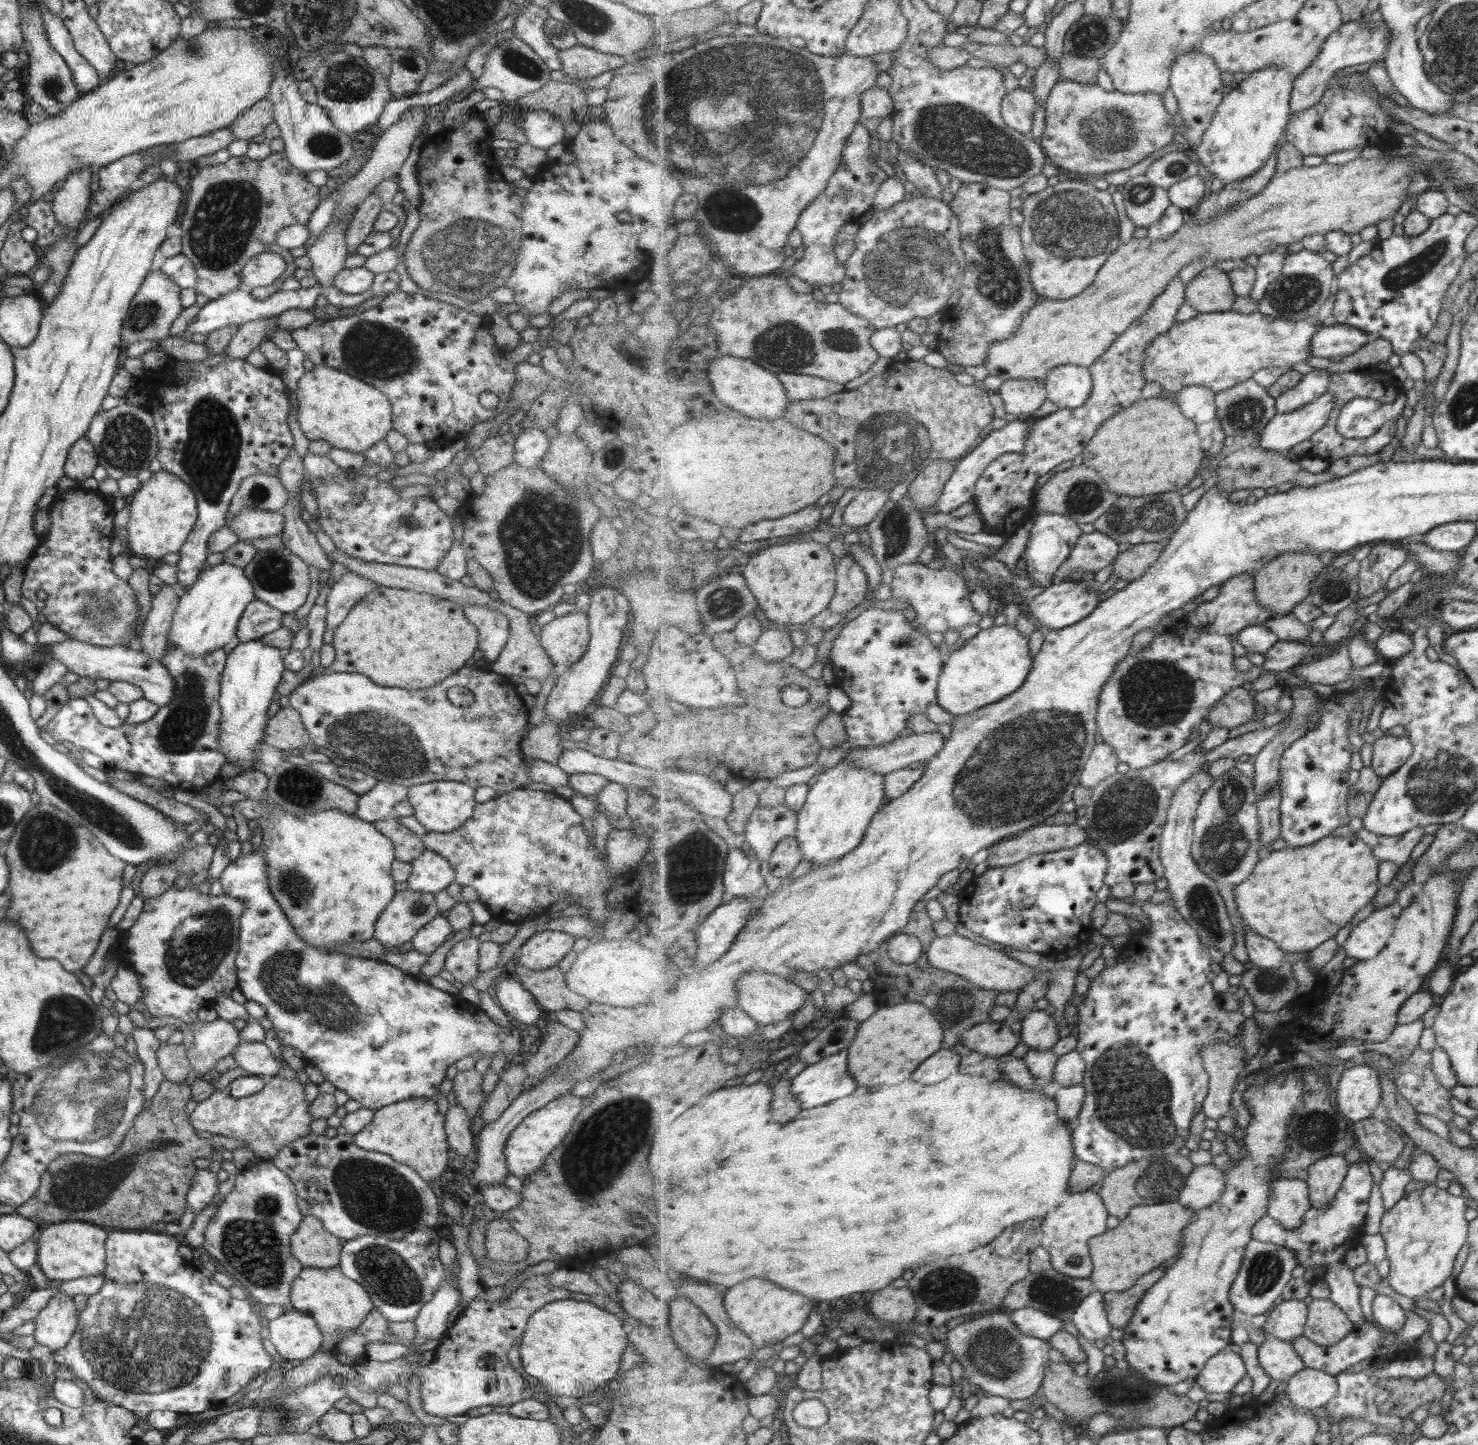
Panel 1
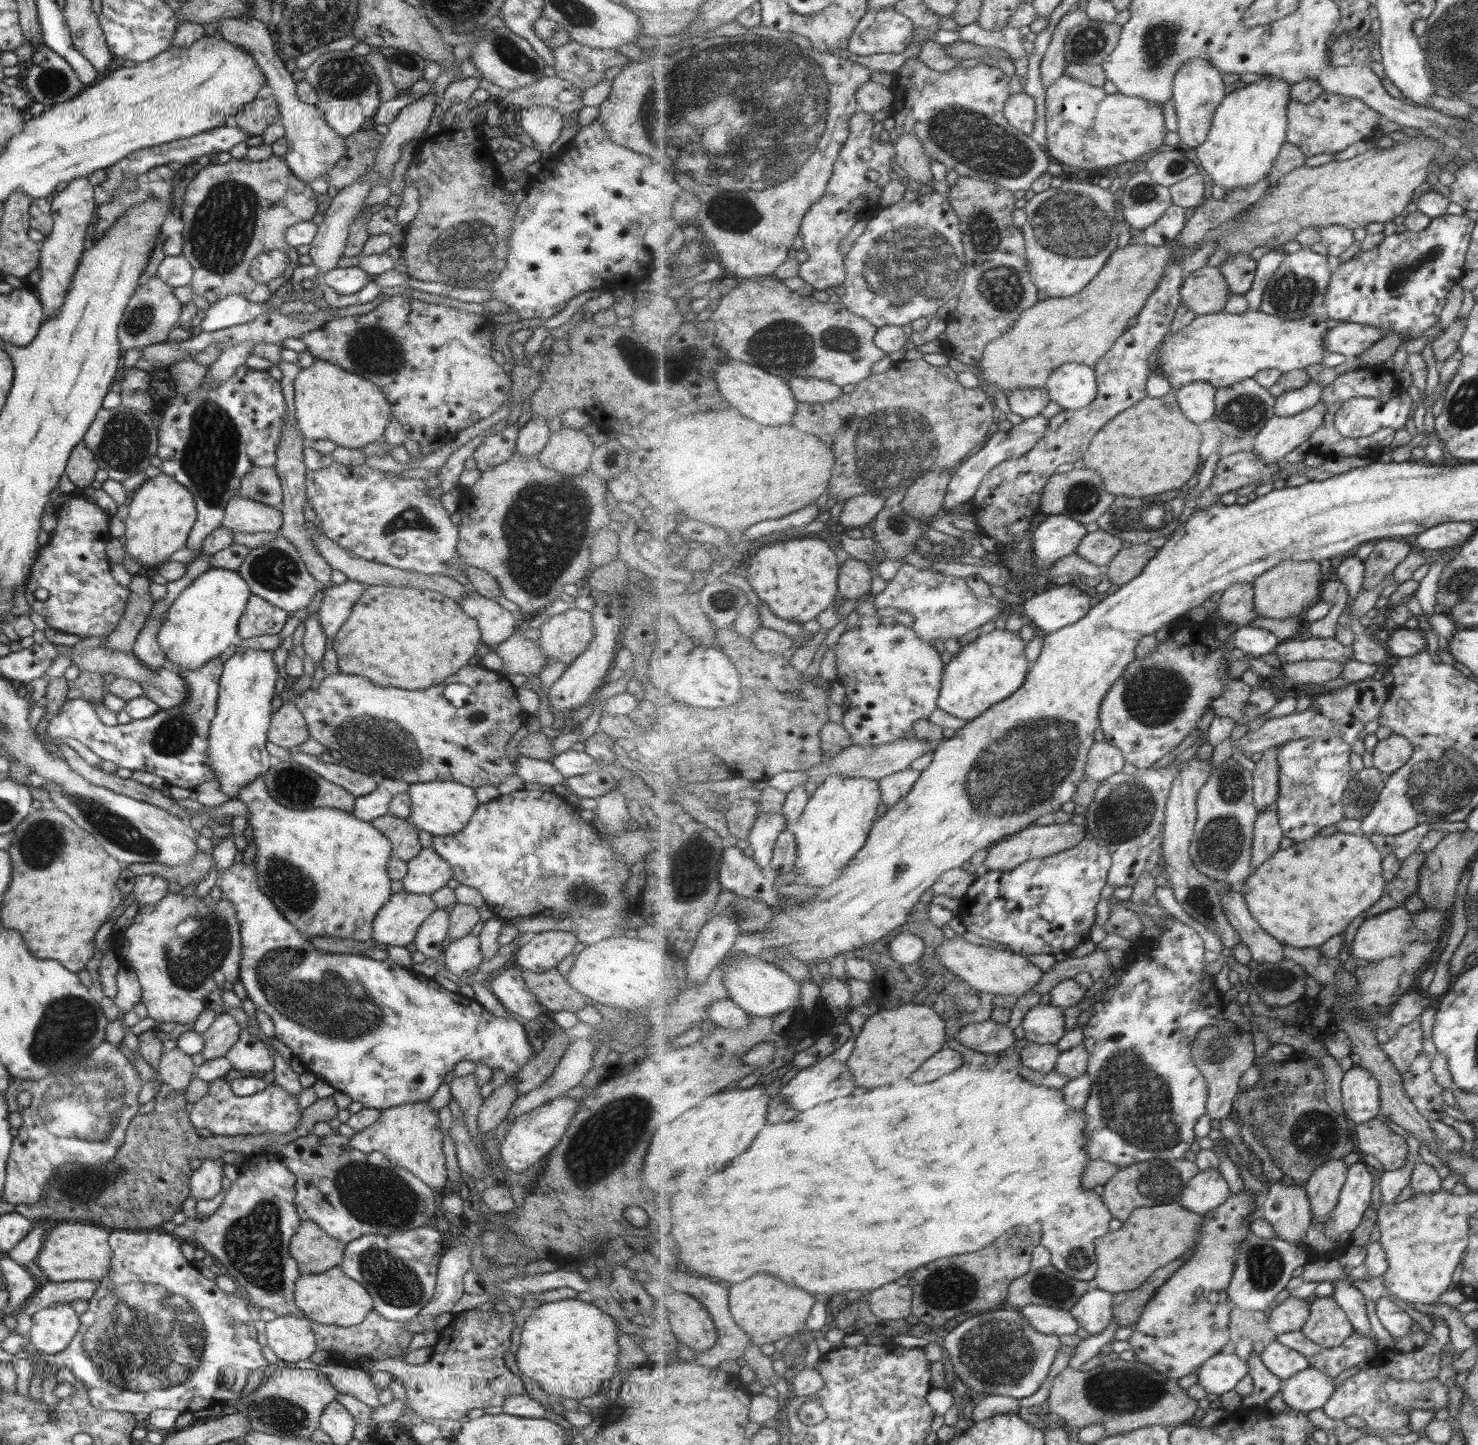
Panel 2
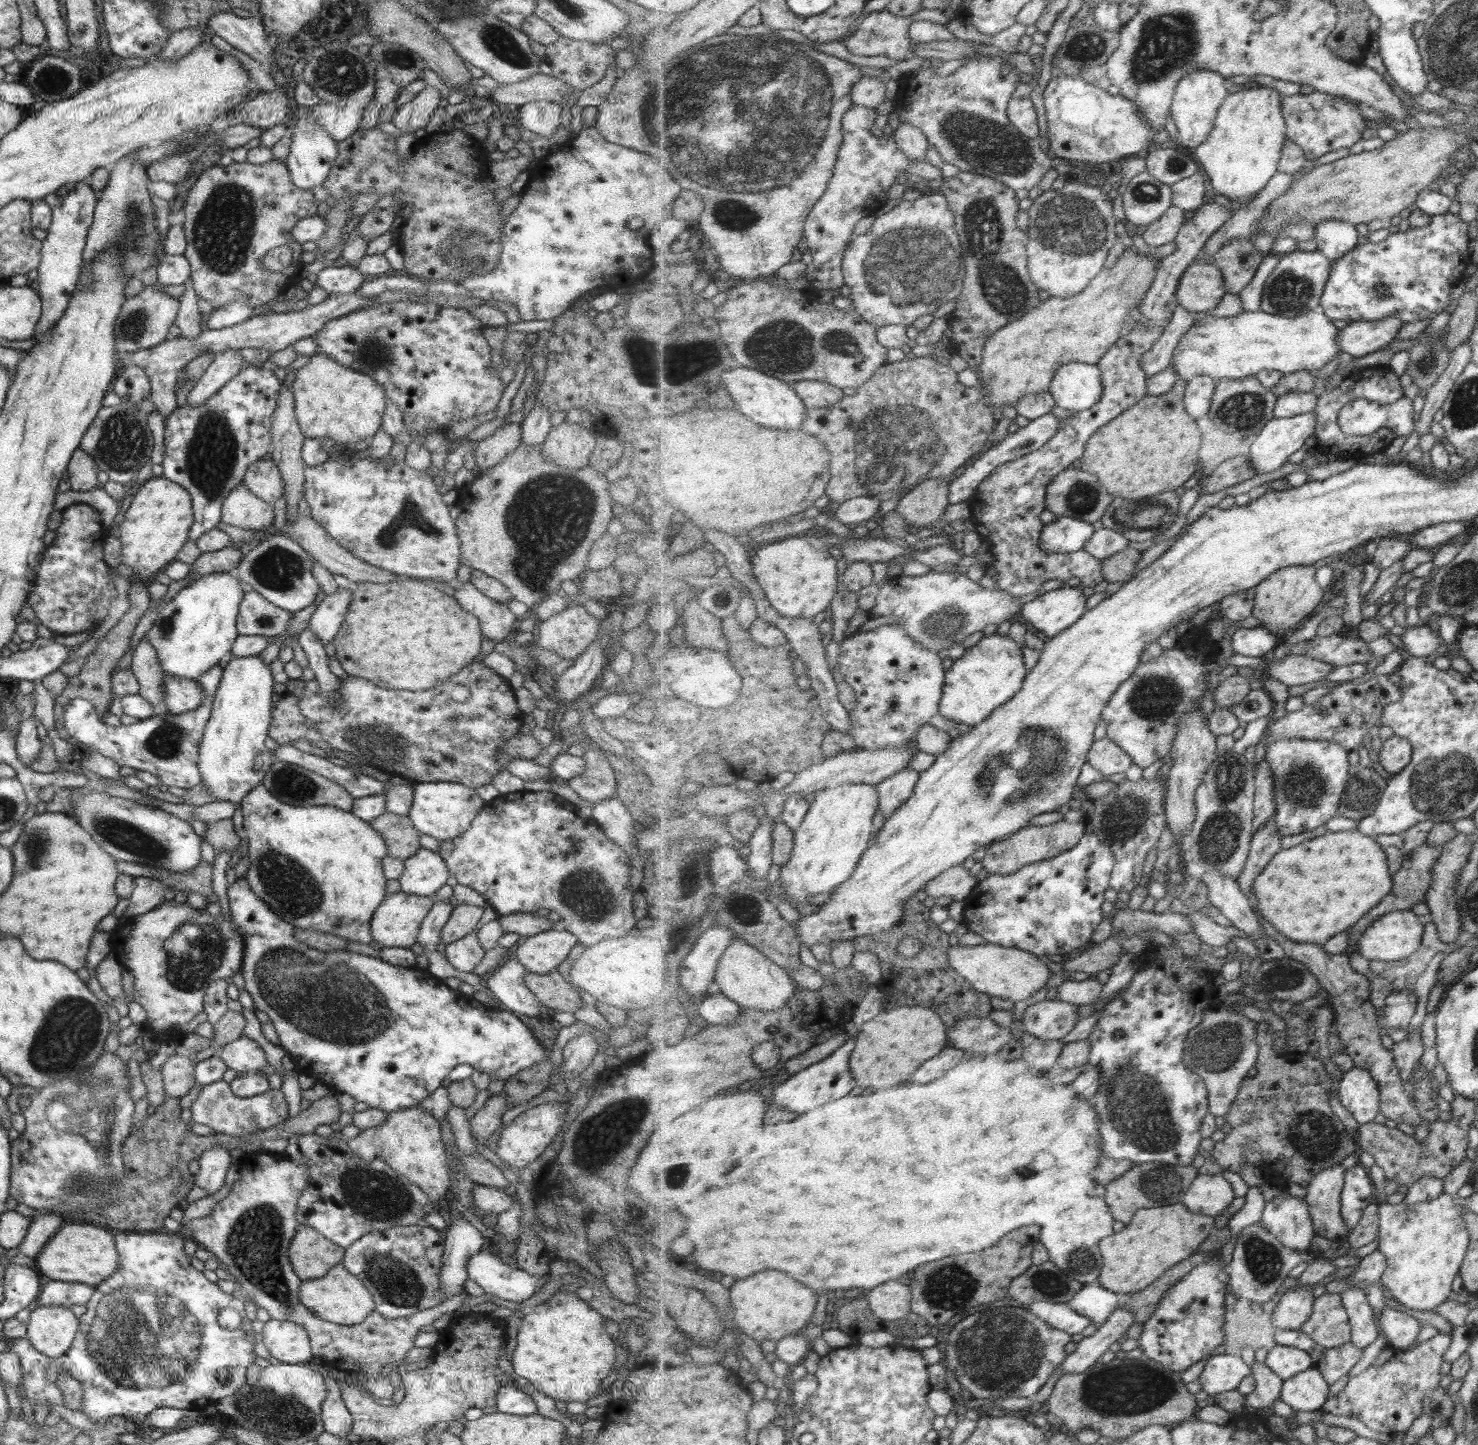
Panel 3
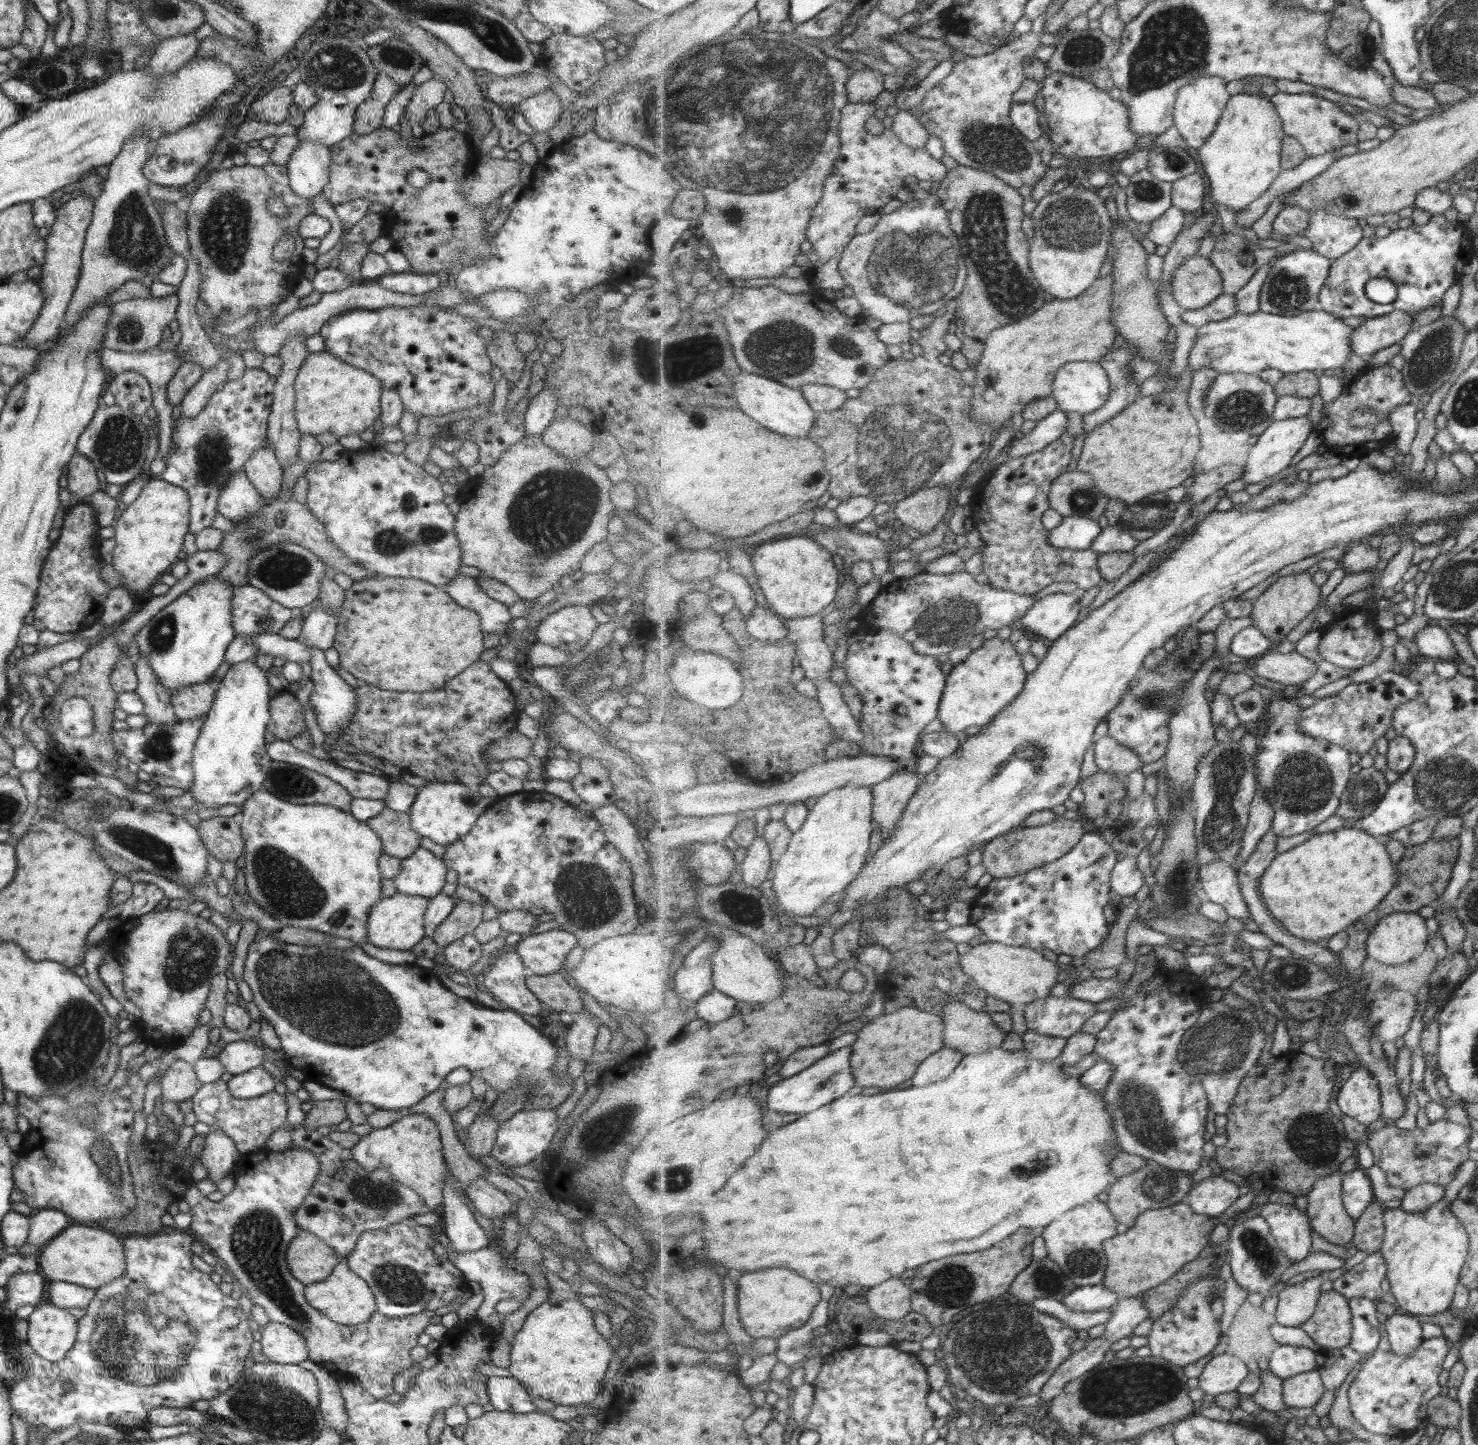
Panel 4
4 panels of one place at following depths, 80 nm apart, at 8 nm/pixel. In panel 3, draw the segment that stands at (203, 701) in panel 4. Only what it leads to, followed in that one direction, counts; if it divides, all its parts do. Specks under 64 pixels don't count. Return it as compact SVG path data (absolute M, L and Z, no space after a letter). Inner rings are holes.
M162 672L162 701L167 712L181 714L200 703L202 692L195 680Z

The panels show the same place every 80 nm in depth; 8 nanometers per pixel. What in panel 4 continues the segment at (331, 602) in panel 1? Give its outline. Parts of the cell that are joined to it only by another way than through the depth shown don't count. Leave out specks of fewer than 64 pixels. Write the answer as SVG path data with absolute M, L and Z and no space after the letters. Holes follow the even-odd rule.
M317 605L304 615L301 633L296 640L311 648L327 650L332 647L339 614Z

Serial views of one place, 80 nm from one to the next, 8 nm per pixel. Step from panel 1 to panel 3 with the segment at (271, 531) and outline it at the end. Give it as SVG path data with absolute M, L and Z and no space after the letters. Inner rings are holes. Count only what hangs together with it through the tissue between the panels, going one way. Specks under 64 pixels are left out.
M240 482L240 485L223 499L220 522L242 530L261 531L267 529L267 526L272 526L272 507L271 503L265 503L253 496Z

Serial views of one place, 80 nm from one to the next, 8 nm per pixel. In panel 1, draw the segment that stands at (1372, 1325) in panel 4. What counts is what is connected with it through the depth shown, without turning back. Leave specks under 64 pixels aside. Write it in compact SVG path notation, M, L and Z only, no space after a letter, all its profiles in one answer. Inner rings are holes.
M1363 1159L1350 1164L1346 1180L1341 1190L1335 1195L1334 1201L1324 1207L1311 1207L1306 1212L1302 1225L1297 1229L1285 1228L1276 1218L1265 1215L1254 1226L1253 1237L1263 1242L1277 1243L1279 1246L1290 1248L1297 1254L1297 1261L1303 1269L1325 1270L1323 1279L1329 1285L1333 1302L1338 1303L1348 1317L1354 1322L1362 1324L1365 1321L1361 1308L1361 1288L1355 1282L1353 1269L1347 1262L1347 1254L1361 1244L1365 1224L1365 1216L1369 1210L1369 1198L1373 1190L1373 1176L1370 1166Z

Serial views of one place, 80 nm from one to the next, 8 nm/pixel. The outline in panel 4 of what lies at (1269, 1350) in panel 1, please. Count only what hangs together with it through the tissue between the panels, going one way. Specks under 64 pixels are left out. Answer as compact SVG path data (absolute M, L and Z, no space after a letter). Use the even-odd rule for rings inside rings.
M1279 1345L1269 1359L1269 1369L1282 1379L1315 1370L1318 1365L1317 1354L1303 1346Z

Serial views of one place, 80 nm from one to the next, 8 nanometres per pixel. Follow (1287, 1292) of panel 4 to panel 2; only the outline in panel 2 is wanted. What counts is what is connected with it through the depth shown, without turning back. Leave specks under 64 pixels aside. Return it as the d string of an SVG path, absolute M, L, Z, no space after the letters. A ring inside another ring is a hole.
M1289 1296L1272 1309L1267 1323L1276 1336L1301 1331L1310 1317L1310 1308L1307 1300Z

